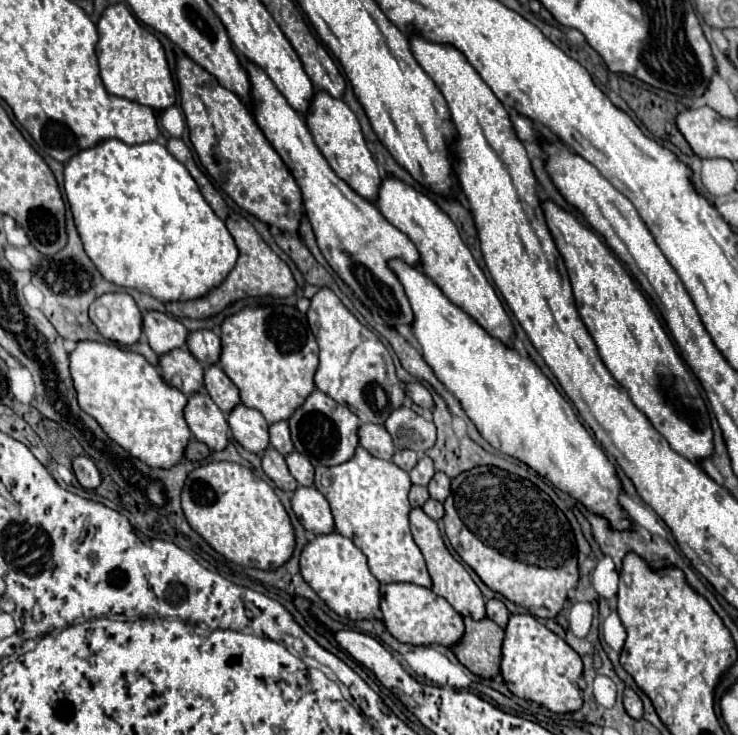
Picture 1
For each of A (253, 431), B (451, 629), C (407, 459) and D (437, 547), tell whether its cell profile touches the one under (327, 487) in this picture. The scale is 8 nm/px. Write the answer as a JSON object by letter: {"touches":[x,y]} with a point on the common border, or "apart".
{"A":"apart","B":{"touches":[407,581]},"C":{"touches":[399,467]},"D":{"touches":[419,549]}}

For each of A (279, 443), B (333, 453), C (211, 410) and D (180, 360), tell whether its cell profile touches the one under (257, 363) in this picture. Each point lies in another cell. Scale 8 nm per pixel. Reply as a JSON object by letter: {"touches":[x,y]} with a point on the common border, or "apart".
{"A":{"touches":[277,421]},"B":{"touches":[300,404]},"C":"apart","D":"apart"}

